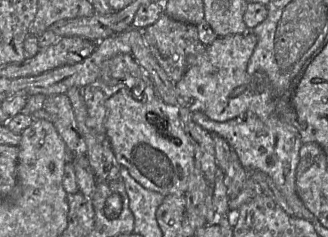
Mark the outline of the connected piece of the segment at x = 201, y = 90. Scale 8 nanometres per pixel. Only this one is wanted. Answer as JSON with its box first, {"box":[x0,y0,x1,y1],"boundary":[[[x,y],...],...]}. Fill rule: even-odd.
{"box":[175,30,277,122],"boundary":[[[250,30],[235,35],[217,37],[204,52],[196,57],[194,63],[186,69],[183,77],[175,83],[178,105],[186,107],[189,111],[200,111],[208,118],[224,122],[247,114],[256,115],[261,120],[267,120],[270,115],[277,114],[277,107],[273,99],[273,89],[267,78],[256,73],[250,75],[247,65],[257,44],[256,35]]]}

